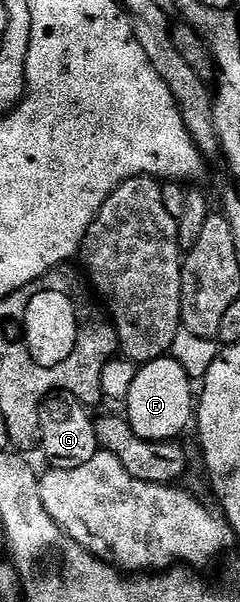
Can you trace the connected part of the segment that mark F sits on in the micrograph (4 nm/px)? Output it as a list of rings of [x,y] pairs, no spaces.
[[[173,358],[149,360],[135,371],[132,390],[124,402],[124,408],[125,419],[130,421],[137,436],[145,440],[174,442],[189,424],[191,427],[195,419],[196,388],[180,362]]]

